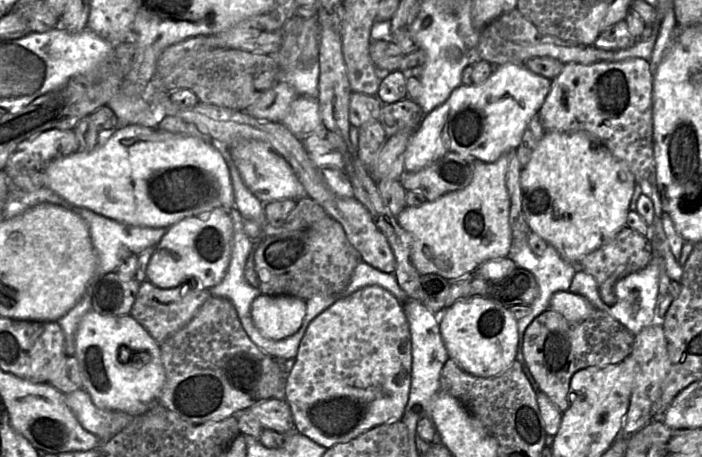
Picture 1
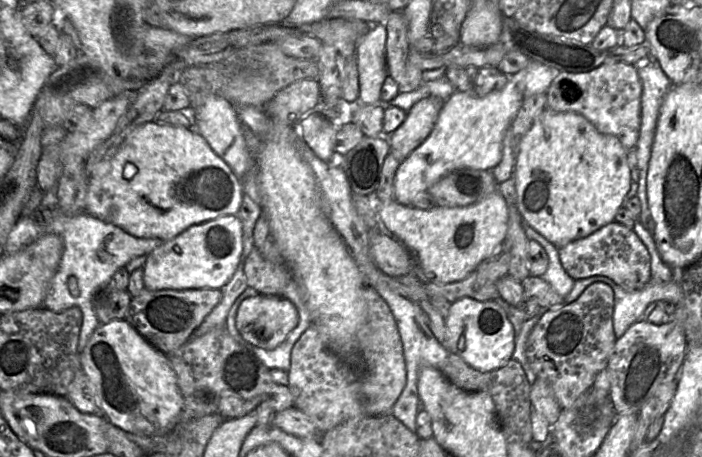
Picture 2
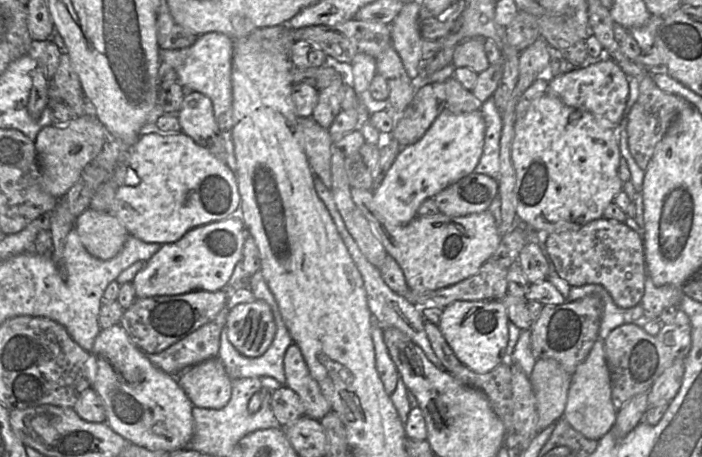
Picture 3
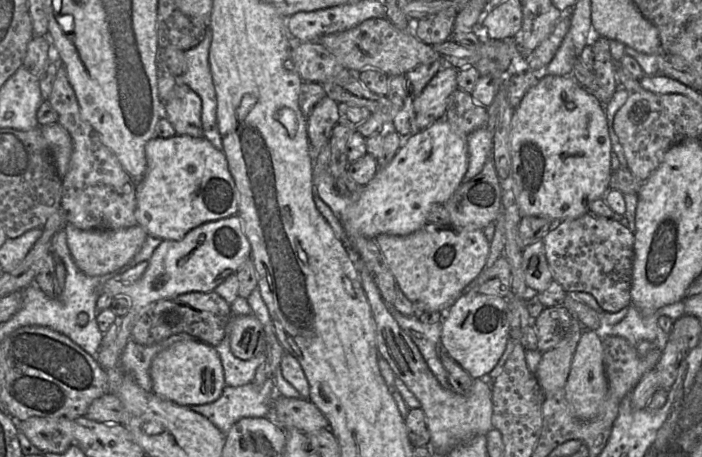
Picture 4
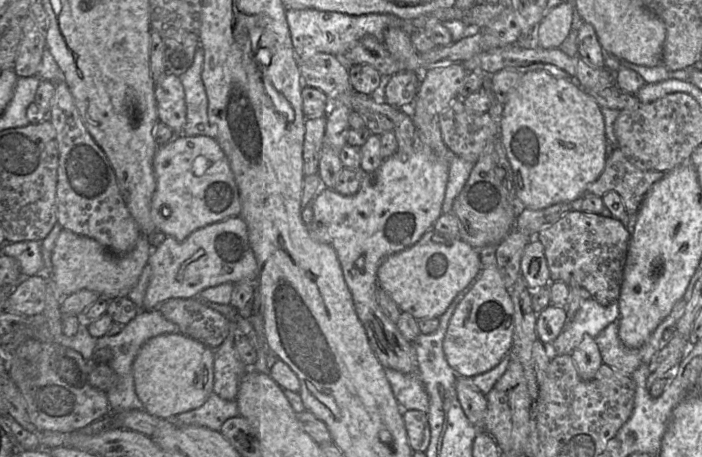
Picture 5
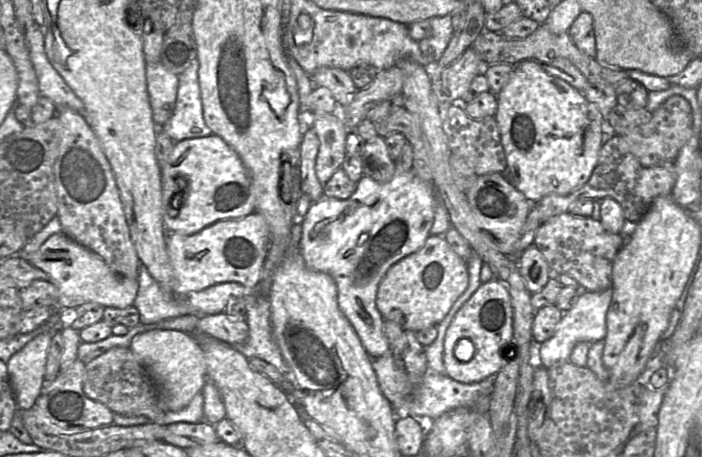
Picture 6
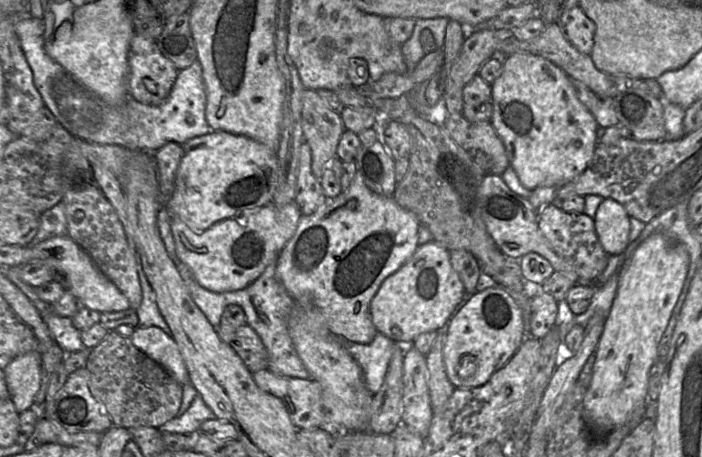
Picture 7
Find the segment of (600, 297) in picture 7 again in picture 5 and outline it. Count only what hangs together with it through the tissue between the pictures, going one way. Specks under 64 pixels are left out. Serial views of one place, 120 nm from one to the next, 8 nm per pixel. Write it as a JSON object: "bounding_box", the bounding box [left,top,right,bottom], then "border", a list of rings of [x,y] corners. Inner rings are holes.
{"bounding_box":[544,298,619,359],"border":[[[593,298],[582,299],[574,317],[551,344],[544,344],[549,359],[571,355],[585,336],[596,338],[608,325],[619,319],[618,301],[602,306]]]}

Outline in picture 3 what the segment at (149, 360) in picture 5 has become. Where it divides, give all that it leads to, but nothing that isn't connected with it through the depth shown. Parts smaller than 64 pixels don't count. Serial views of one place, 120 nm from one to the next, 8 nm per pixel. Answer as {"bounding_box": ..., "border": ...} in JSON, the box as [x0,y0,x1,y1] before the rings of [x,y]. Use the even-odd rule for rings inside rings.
{"bounding_box":[176,357,231,409],"border":[[[218,357],[189,366],[176,378],[193,406],[221,409],[231,398],[231,379]]]}

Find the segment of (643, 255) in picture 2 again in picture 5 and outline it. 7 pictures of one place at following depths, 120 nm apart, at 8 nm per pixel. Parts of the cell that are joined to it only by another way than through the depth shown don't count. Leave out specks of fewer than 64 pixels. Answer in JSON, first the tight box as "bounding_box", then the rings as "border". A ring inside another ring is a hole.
{"bounding_box":[536,211,630,306],"border":[[[579,211],[562,216],[536,236],[544,247],[550,282],[580,286],[602,306],[618,301],[630,234],[621,221]]]}

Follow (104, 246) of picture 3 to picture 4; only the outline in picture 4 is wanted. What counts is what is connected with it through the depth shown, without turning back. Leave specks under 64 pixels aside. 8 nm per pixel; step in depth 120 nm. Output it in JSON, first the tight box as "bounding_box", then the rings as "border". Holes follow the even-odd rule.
{"bounding_box":[65,223,148,276],"border":[[[68,223],[65,226],[65,232],[74,263],[79,270],[89,276],[103,276],[120,272],[131,262],[148,236],[139,225],[117,230],[81,230]]]}

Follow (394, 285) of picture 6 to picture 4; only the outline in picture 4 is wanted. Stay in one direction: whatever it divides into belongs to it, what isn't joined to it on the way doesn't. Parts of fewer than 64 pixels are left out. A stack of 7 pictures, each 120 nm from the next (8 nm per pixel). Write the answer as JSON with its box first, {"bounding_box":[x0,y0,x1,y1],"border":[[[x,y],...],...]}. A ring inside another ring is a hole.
{"bounding_box":[375,222,490,316],"border":[[[430,222],[409,235],[380,234],[375,240],[397,287],[412,303],[415,316],[426,311],[447,311],[482,272],[490,250],[484,229]]]}

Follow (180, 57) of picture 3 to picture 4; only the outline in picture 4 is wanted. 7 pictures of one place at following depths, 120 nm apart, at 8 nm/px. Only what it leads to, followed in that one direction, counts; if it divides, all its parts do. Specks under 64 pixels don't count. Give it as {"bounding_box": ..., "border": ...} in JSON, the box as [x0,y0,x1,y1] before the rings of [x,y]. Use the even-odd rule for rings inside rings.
{"bounding_box":[176,32,223,151],"border":[[[207,32],[200,43],[184,52],[185,70],[180,77],[176,78],[200,97],[203,137],[215,148],[223,151],[222,139],[217,125],[216,93],[209,67],[210,45],[211,35]]]}

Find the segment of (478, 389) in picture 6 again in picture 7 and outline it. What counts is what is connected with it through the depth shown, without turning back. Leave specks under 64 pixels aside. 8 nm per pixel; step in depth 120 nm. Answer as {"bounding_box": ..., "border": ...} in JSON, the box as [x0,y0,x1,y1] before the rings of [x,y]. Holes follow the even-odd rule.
{"bounding_box":[342,334,396,395],"border":[[[377,334],[369,344],[348,340],[343,340],[342,343],[360,366],[366,388],[373,395],[376,394],[384,382],[396,343],[382,334]]]}

